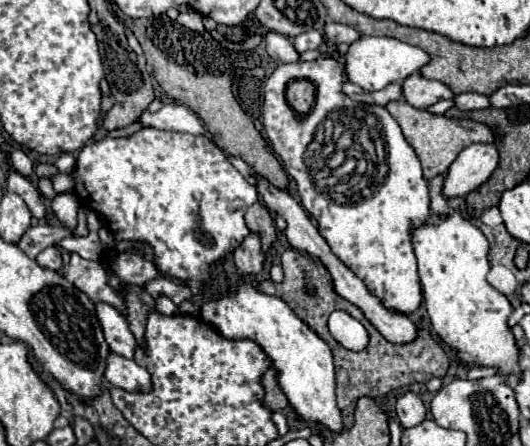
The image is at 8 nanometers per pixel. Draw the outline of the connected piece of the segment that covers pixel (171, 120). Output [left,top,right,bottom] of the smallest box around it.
[139,104,205,134]

